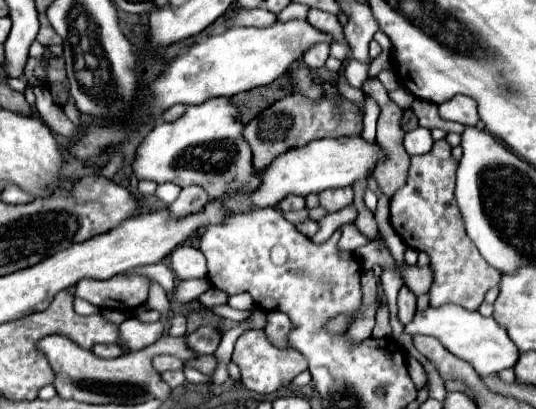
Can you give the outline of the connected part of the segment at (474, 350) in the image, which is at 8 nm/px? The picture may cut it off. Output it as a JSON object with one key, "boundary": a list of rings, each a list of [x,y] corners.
{"boundary":[[[444,304],[440,308],[428,306],[426,310],[418,310],[414,320],[404,330],[410,334],[438,338],[444,348],[448,348],[454,356],[466,360],[480,376],[498,374],[504,368],[512,368],[518,358],[516,344],[508,338],[508,332],[492,316],[484,318],[480,312],[470,312],[456,304]]]}

